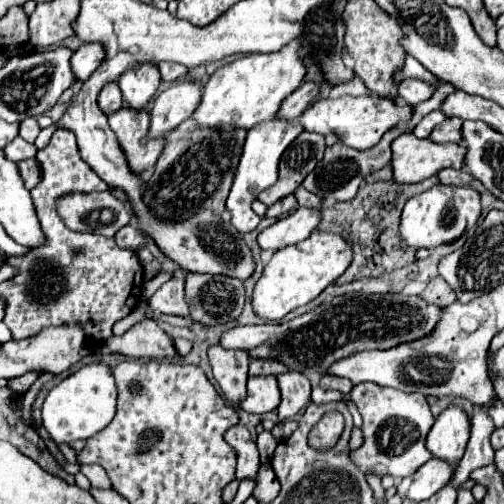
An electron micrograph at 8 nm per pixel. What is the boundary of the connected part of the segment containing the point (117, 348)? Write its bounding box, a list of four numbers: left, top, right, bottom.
[104,319,178,361]

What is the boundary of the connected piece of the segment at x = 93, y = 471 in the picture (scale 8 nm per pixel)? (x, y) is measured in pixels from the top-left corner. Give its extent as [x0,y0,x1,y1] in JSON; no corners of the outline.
[80,465,112,489]

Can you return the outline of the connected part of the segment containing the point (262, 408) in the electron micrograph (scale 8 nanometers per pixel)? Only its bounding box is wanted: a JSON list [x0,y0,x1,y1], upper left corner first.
[242,377,280,413]

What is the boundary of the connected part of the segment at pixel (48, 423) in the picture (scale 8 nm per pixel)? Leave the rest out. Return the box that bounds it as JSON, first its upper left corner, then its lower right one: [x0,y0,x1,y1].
[42,363,116,443]

